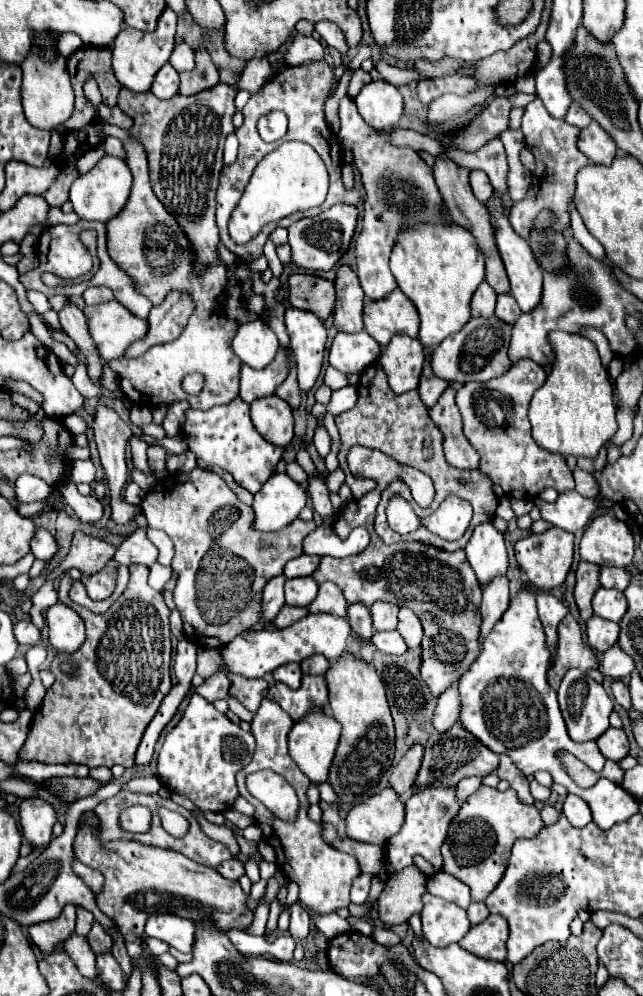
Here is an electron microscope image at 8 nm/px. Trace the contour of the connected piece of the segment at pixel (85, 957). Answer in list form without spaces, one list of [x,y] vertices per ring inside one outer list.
[[[73,933],[73,936],[64,942],[63,947],[75,962],[81,975],[90,979],[97,976],[96,956],[95,953],[93,955],[93,950],[87,940]]]

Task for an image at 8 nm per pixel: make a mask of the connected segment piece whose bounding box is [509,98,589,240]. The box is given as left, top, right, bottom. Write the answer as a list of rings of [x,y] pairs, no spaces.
[[[537,98],[525,108],[521,132],[525,136],[525,146],[535,156],[535,170],[531,172],[531,186],[529,186],[525,198],[521,202],[513,204],[513,208],[509,212],[509,222],[519,236],[529,240],[531,228],[535,226],[535,218],[539,216],[541,210],[549,210],[555,214],[551,228],[555,232],[565,232],[565,228],[569,228],[569,220],[571,220],[569,204],[575,194],[575,176],[583,166],[589,164],[589,158],[577,148],[577,138],[579,138],[581,130],[567,124],[561,118],[549,116],[543,102]]]

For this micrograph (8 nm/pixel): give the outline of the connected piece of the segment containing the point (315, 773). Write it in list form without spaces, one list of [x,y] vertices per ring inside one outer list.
[[[311,712],[311,716],[307,716],[307,720],[301,720],[299,724],[295,724],[291,728],[291,732],[289,732],[289,756],[299,766],[299,770],[311,780],[311,784],[327,782],[329,768],[331,768],[335,748],[339,742],[339,734],[341,734],[339,722],[327,712]]]

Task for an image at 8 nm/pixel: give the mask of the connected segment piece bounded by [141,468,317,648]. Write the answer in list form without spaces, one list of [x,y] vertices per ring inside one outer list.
[[[201,468],[191,472],[177,472],[159,480],[141,502],[143,514],[151,528],[163,530],[175,544],[173,572],[177,572],[177,586],[173,590],[173,602],[183,618],[183,630],[187,640],[195,646],[219,648],[237,636],[237,628],[249,628],[259,622],[261,616],[261,594],[265,584],[283,572],[285,562],[303,554],[303,538],[317,528],[313,520],[293,520],[287,528],[275,532],[253,530],[255,512],[243,504],[229,486],[217,476]]]

